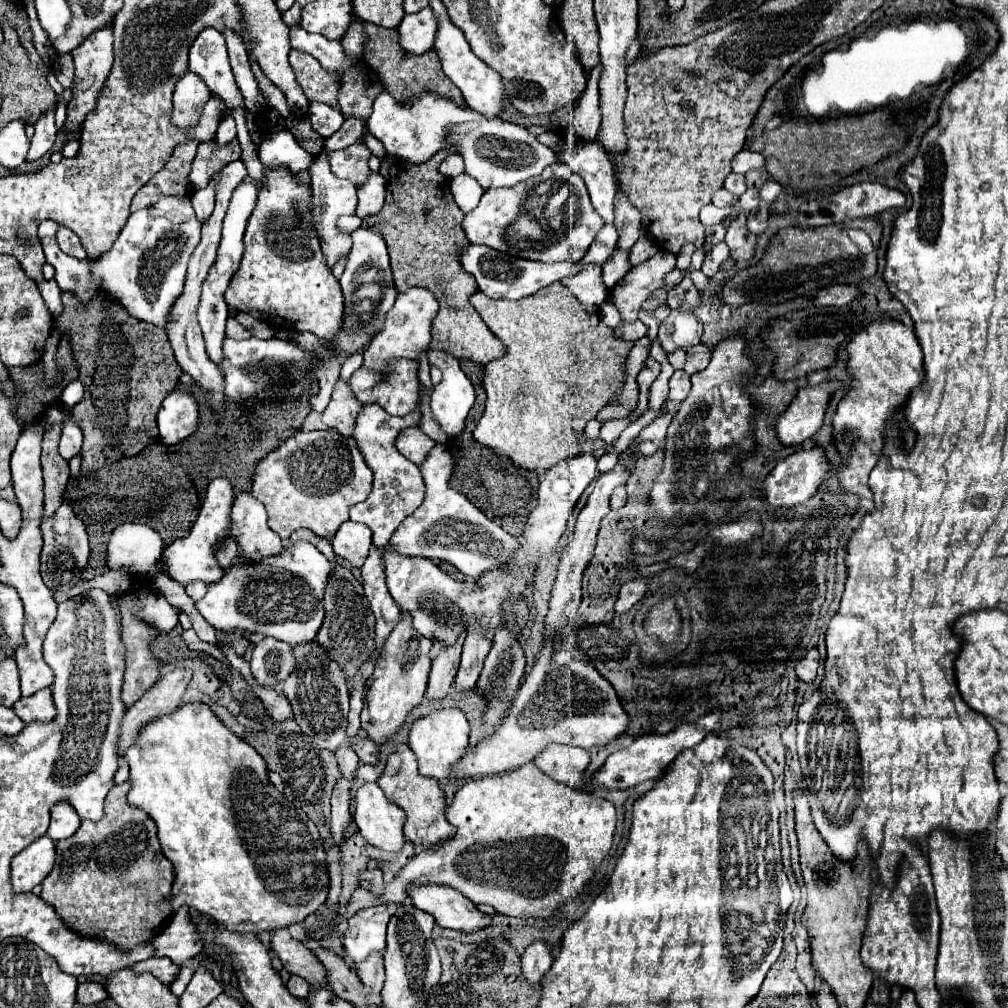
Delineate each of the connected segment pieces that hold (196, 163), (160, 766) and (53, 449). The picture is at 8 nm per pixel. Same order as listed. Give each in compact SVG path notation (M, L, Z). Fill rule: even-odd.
M215 139L199 143L197 155L193 159L193 169L191 169L191 175L189 175L191 183L197 189L207 187L213 173L223 169L227 163L239 159L239 155L241 155L241 145L239 145L237 139L229 141L227 145L217 145Z
M189 703L179 709L175 709L171 715L163 719L155 719L155 723L149 723L143 727L139 733L139 739L133 747L127 749L125 759L129 761L131 767L131 777L129 781L133 783L133 789L129 791L129 803L147 811L151 819L157 823L159 831L159 841L163 847L163 853L169 855L173 867L175 867L175 883L173 883L173 895L171 895L171 907L173 913L181 905L189 905L197 909L203 915L209 915L213 921L219 925L227 927L229 931L237 933L261 933L261 931L275 931L281 927L289 927L293 923L305 921L309 915L315 915L317 909L325 903L327 893L329 893L329 873L327 873L327 859L325 859L325 849L323 849L323 839L319 837L319 831L313 823L309 823L307 815L297 809L291 801L287 801L269 781L267 777L267 765L255 749L249 747L249 743L237 739L215 715L213 711L203 705L203 703Z
M49 431L45 433L45 439L43 439L43 455L41 455L41 465L43 465L43 477L45 477L45 515L47 517L53 517L57 507L63 503L63 493L65 493L65 487L67 487L67 481L69 481L69 463L65 459L59 459L59 453L57 453L57 445L59 445L59 431Z

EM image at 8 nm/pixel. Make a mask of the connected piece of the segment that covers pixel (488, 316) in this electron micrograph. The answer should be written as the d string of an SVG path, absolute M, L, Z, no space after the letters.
M559 281L519 301L493 301L481 291L471 295L471 301L479 301L481 319L507 347L505 357L491 361L483 369L487 409L473 437L493 451L507 455L517 467L527 469L547 469L577 455L581 451L579 437L587 421L595 419L599 407L603 407L603 399L611 395L611 387L619 383L627 351L633 343L613 339L613 329L601 323L597 313L591 315Z

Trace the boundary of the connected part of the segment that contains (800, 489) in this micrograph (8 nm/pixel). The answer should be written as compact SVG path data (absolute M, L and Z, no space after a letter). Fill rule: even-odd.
M813 445L809 449L799 449L791 453L787 459L779 461L777 467L771 471L771 475L767 477L763 485L763 493L773 507L793 507L793 505L805 503L811 495L815 495L821 483L827 479L827 475L829 475L829 463L827 463L825 451Z

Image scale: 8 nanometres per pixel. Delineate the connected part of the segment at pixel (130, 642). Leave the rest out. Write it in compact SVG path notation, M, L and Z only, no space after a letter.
M133 591L119 593L119 611L121 611L121 627L123 627L123 643L125 643L125 677L123 677L123 689L121 689L121 701L125 707L131 707L135 701L143 697L143 693L159 679L159 659L149 651L149 641L153 641L159 631L139 621L133 611L137 609L137 599Z

